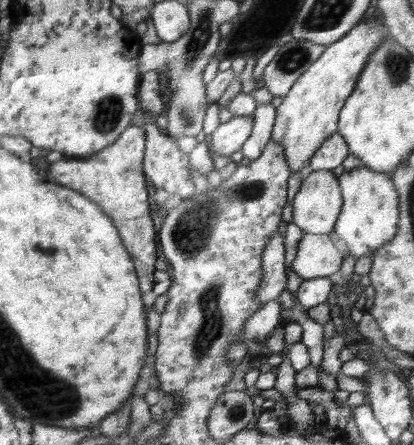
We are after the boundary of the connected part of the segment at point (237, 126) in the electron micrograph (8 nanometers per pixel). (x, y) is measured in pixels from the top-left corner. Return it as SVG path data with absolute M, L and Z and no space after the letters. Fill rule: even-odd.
M234 116L234 118L220 123L211 134L212 140L208 146L213 150L213 153L239 157L242 145L252 134L252 127L252 117Z

